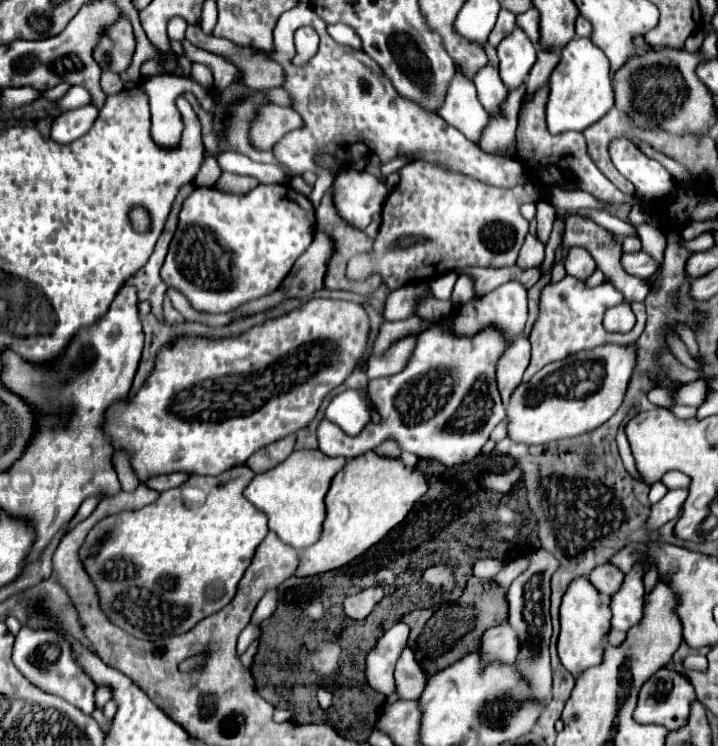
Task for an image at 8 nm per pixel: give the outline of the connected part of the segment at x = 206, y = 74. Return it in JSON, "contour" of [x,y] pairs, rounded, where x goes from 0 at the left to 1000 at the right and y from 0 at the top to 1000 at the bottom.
{"contour":[[[269,86],[269,91],[266,91],[266,105],[269,105],[272,110],[277,110],[280,115],[288,115],[288,118],[297,115],[297,99],[294,99],[294,94],[291,94],[288,88],[283,88],[283,86]]]}

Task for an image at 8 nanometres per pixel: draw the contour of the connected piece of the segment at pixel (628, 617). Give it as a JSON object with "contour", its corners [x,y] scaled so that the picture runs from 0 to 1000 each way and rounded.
{"contour":[[[879,764],[879,769],[870,772],[862,796],[851,802],[851,820],[854,820],[851,836],[857,845],[873,847],[896,831],[896,815],[898,815],[896,796],[898,794],[896,794],[893,769],[890,764]]]}

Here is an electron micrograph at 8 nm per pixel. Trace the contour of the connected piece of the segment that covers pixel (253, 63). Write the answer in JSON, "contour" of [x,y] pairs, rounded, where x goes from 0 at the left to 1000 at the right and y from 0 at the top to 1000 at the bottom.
{"contour":[[[260,35],[258,54],[327,86],[336,94],[338,110],[352,121],[369,123],[377,118],[391,118],[397,110],[394,88],[375,78],[372,70],[364,70],[350,62],[330,62],[319,54],[305,54],[299,48],[288,48],[277,35]]]}

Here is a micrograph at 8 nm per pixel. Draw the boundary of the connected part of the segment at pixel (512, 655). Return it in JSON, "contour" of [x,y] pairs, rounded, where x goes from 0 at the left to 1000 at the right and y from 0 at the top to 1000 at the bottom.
{"contour":[[[703,834],[673,850],[667,871],[673,871],[673,882],[701,882],[701,887],[717,887],[723,869],[726,861],[720,847]]]}

